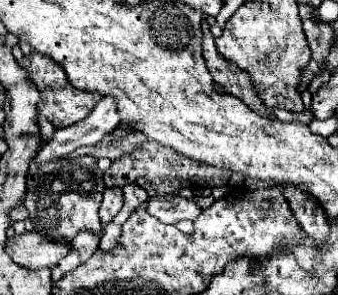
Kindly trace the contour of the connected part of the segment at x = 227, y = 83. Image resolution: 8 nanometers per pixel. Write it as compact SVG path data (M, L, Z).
M203 21L201 23L201 29L203 29L203 59L207 63L207 69L213 77L213 81L217 85L221 85L227 93L239 97L249 109L253 109L255 113L259 113L261 117L275 117L267 107L265 103L259 99L253 83L251 83L251 77L249 73L237 69L237 65L229 63L227 59L223 59L215 47L215 39L209 31L209 23Z

